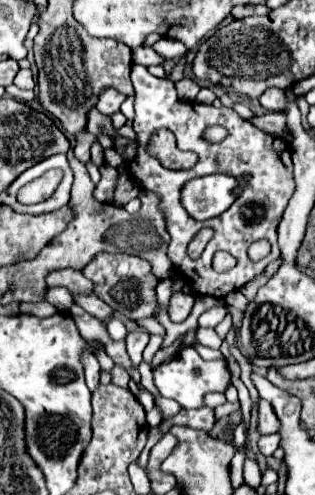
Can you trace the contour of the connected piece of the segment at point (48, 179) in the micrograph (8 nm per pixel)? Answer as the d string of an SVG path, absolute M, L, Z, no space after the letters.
M49 170L39 179L23 186L17 194L17 199L20 203L25 205L39 203L54 193L62 178L62 170Z

